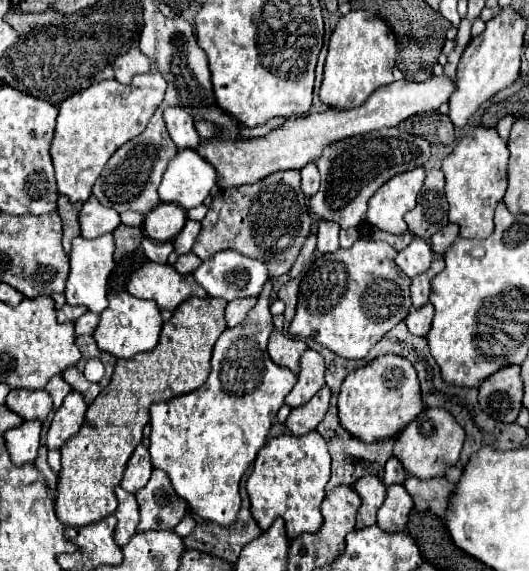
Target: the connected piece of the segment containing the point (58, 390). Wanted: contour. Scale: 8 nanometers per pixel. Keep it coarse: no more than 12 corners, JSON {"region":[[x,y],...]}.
{"region":[[61,375],[45,385],[53,397],[55,409],[61,407],[63,399],[71,391]]}

